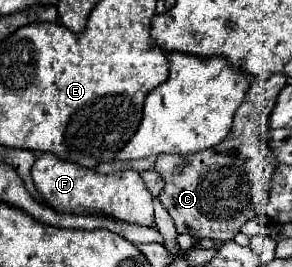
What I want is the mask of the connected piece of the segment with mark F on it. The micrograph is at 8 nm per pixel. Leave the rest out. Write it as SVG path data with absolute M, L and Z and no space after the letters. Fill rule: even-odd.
M41 153L35 161L33 181L45 201L57 211L65 213L109 213L117 219L125 219L127 223L153 227L153 201L149 189L145 189L145 181L133 169L117 173L117 175L101 175L95 169L87 169L77 163L69 163L59 159L53 153Z

